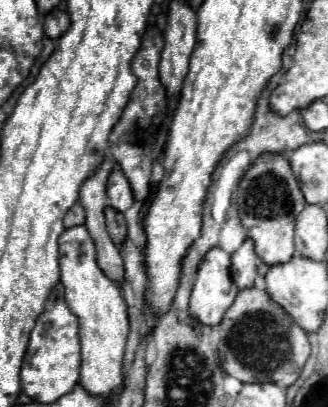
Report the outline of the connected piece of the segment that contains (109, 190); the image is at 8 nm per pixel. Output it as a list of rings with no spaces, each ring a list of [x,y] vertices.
[[[114,170],[110,174],[106,185],[106,197],[108,206],[112,206],[118,212],[126,212],[134,204],[132,188],[130,188],[126,176],[122,174],[122,170]]]

